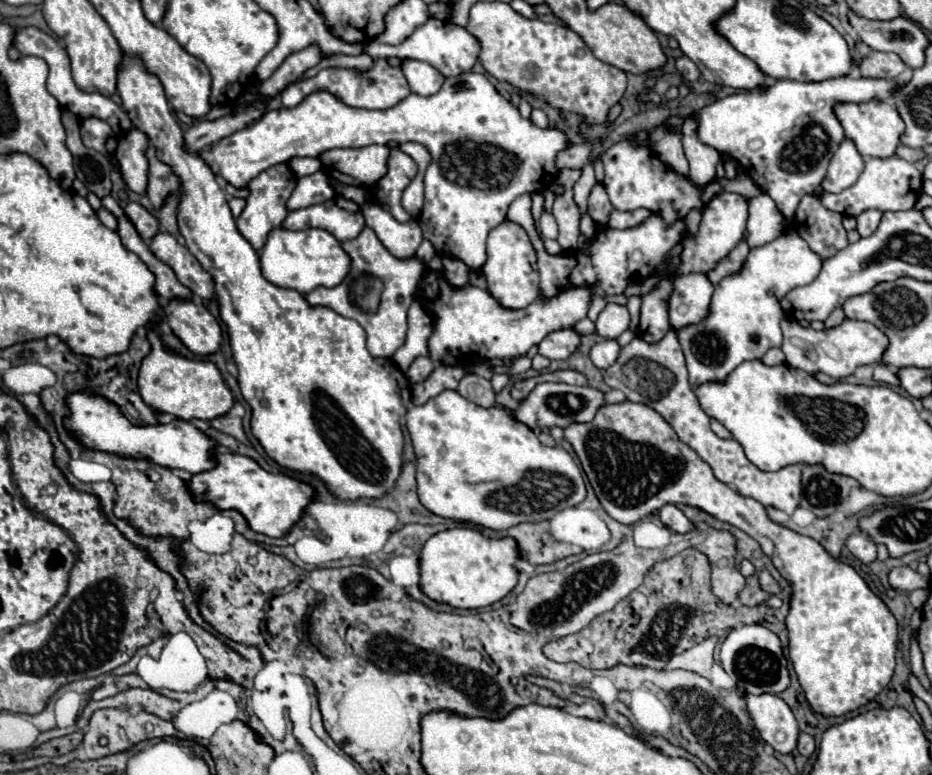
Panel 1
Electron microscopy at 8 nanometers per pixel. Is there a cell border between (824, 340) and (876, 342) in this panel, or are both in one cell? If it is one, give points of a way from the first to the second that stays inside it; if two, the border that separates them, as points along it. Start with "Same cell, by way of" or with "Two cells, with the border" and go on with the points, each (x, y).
Same cell, by way of (850, 338)

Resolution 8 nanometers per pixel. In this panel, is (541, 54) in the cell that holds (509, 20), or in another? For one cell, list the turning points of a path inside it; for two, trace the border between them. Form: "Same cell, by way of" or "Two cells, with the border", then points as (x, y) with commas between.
Same cell, by way of (528, 28), (532, 41)

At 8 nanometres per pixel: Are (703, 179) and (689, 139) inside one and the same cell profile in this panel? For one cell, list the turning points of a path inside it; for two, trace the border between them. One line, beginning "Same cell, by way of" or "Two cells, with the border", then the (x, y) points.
Same cell, by way of (705, 158)

